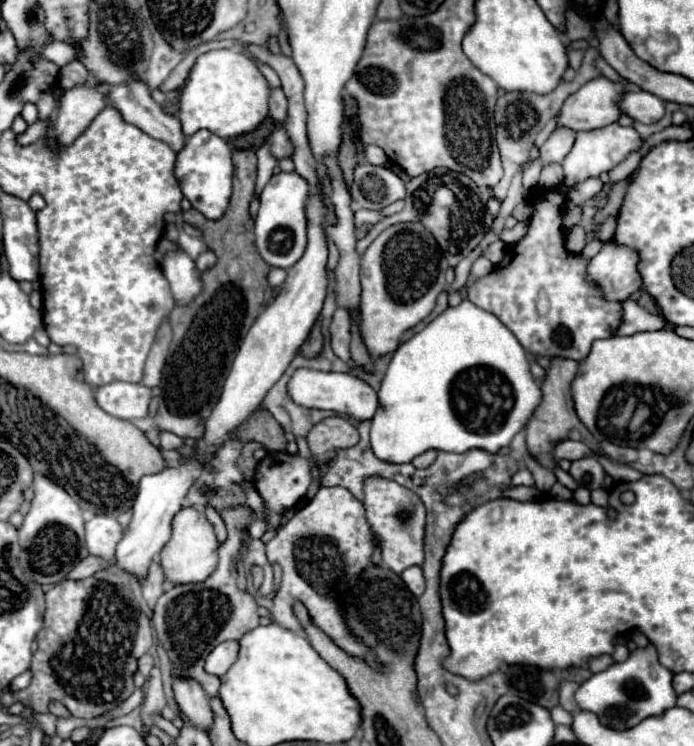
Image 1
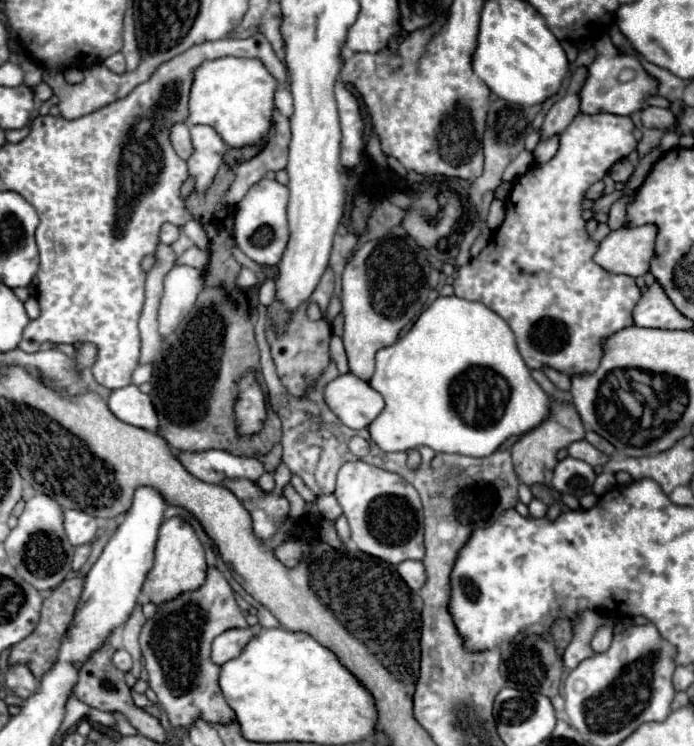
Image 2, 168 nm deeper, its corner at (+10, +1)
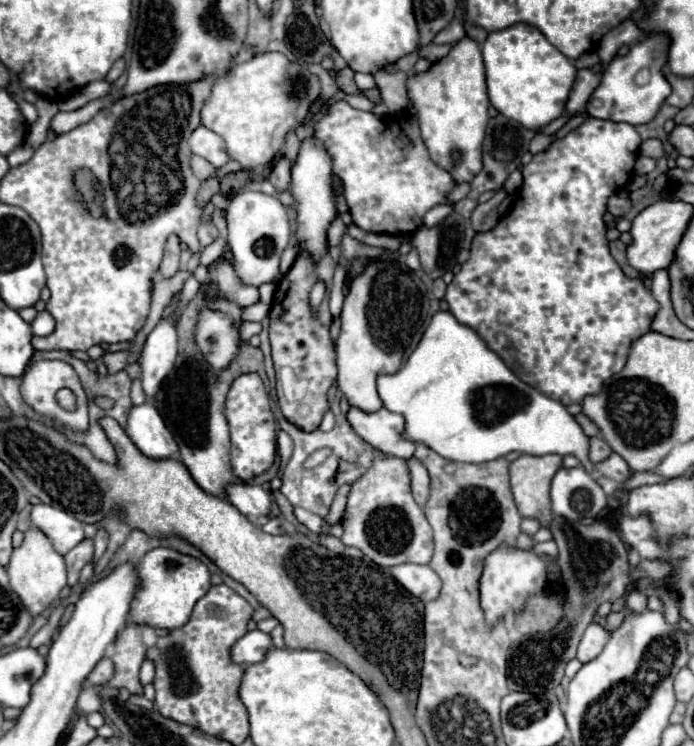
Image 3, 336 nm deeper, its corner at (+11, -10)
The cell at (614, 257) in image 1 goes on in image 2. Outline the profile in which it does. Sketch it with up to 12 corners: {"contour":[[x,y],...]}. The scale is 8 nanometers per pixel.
{"contour":[[655,224],[619,228],[593,260],[611,274],[643,276]]}

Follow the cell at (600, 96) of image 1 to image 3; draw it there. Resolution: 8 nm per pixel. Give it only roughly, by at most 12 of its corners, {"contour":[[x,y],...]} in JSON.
{"contour":[[650,33],[598,63],[596,119],[650,123],[672,91],[662,75],[670,39]]}

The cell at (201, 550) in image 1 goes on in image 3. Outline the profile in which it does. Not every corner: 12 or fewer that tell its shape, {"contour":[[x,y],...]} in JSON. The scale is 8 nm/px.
{"contour":[[170,547],[138,563],[134,623],[182,627],[208,567]]}

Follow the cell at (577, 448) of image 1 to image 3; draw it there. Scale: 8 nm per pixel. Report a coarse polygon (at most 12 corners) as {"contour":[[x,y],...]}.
{"contour":[[612,453],[594,469],[606,477],[626,481],[632,475],[624,459]]}

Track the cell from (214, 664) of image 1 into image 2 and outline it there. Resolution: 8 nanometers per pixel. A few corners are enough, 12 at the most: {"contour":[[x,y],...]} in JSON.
{"contour":[[261,626],[223,632],[215,638],[211,660],[225,664],[261,632]]}

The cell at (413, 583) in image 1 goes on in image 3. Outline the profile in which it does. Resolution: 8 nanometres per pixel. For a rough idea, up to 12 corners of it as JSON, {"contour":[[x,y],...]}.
{"contour":[[406,563],[392,575],[422,603],[436,599],[440,577]]}

